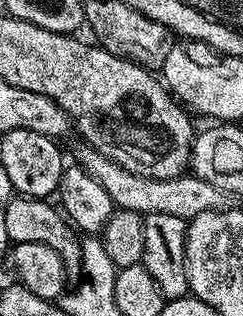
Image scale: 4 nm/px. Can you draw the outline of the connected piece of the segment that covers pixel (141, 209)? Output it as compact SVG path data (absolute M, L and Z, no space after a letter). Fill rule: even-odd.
M78 140L75 141L73 161L108 196L114 201L115 207L120 210L131 210L143 216L147 214L163 214L164 216L180 216L187 220L200 216L200 212L217 210L223 205L224 195L212 184L200 180L198 175L193 172L182 174L178 178L149 178L140 176L136 172L128 172L128 168L120 168L116 160L108 160L96 148L92 148L88 143Z

